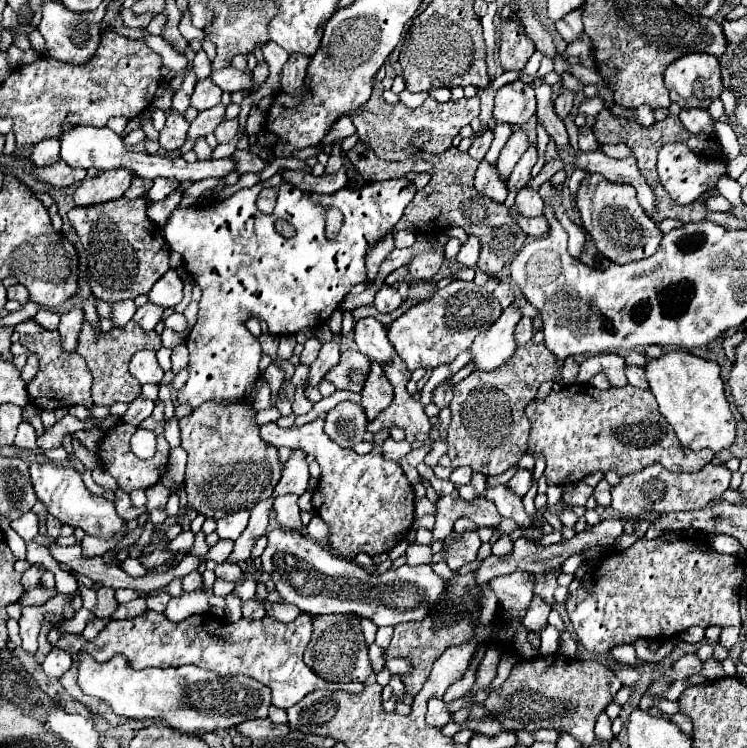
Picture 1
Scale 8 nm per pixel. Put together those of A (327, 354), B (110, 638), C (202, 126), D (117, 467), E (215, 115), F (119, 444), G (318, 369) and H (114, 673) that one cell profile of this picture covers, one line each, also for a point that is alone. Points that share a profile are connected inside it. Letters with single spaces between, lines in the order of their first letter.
A G
B
C E
D F
H

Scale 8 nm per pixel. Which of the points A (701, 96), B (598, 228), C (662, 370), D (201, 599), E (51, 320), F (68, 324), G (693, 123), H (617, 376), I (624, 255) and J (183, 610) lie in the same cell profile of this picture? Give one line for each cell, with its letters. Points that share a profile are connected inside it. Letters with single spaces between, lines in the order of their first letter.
A
B I
C
D J
E
F
G
H

